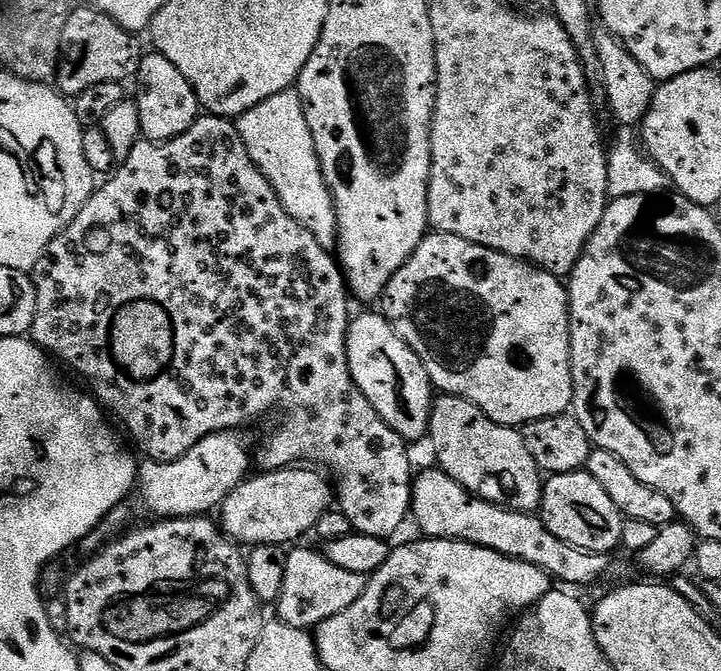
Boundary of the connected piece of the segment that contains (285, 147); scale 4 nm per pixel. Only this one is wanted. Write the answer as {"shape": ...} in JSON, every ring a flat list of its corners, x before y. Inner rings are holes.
{"shape":[[299,91,274,94,274,98,266,98,266,102,258,102,258,106,235,117,234,123,254,166,258,166,266,182,274,186,274,194,278,194,286,214,310,230,310,234,318,238,318,246,335,249,336,207,326,186,326,178,322,178,318,150,314,150,314,138,310,126,306,126]]}

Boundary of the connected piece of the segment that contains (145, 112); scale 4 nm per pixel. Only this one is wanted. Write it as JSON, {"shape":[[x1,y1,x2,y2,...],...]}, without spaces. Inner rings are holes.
{"shape":[[155,50,149,52,149,56,147,53,141,59,134,77,134,85,136,84,134,99,138,106,140,131,145,140,159,142,178,138,186,134,186,130,190,130,190,126,194,126,196,119,201,116,200,100,194,94,190,82,186,82,182,70,178,70,178,66,170,62,170,58,161,56]]}

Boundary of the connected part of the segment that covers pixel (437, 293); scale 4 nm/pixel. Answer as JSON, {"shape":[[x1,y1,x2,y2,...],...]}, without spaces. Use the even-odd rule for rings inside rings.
{"shape":[[435,230,429,231,424,241,414,250,414,254,390,278,382,297,383,315,394,326,394,330,418,354,422,366,426,366,428,377,441,393,449,396,461,396,474,406,481,408,494,422,509,426,523,426,538,418,565,415,572,406,572,359,570,358,570,314,568,313,568,290,565,281,559,276,545,272,543,268,519,260,513,256,502,254,498,250,490,250,486,246,478,246,474,242,466,242,466,238,458,238,454,234,446,234]]}

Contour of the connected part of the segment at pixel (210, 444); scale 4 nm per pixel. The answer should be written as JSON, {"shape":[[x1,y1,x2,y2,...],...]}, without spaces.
{"shape":[[239,431,216,432,213,436,202,438,198,446,186,450,182,458,177,460,148,460,141,463,138,468,138,493,140,500,144,503,144,508,152,518,167,518,177,520,180,516,203,516,219,509,228,495,238,487,241,482,249,475,248,460,250,464,250,448,240,437]]}

